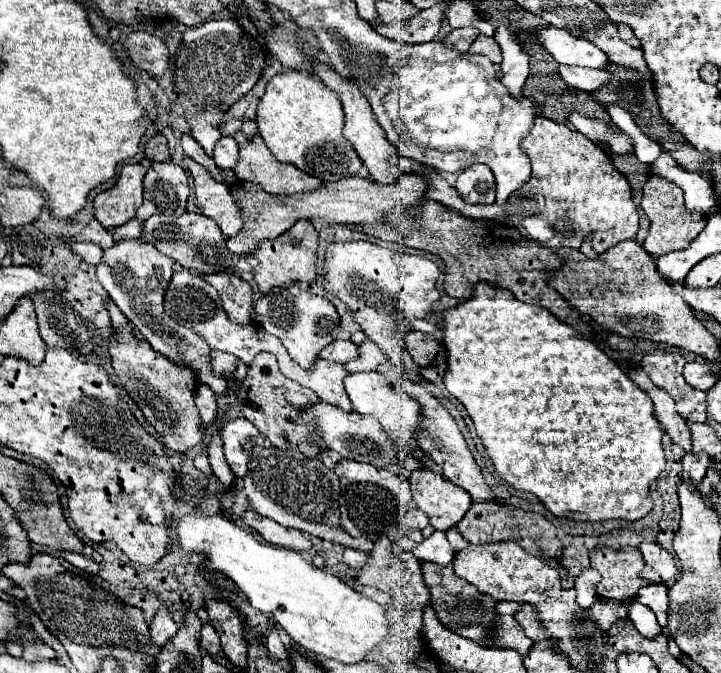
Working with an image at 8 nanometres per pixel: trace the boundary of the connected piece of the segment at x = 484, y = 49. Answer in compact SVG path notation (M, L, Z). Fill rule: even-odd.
M479 35L473 45L469 47L469 53L481 53L485 57L491 59L491 63L499 65L501 63L501 51L499 51L499 45L495 43L495 39L487 39L485 35Z

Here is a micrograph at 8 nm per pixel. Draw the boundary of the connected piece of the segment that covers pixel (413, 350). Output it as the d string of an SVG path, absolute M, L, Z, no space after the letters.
M411 331L407 333L407 349L413 357L413 361L419 365L419 367L427 367L433 363L441 343L433 337L433 335L427 335L427 333L419 333L419 331Z

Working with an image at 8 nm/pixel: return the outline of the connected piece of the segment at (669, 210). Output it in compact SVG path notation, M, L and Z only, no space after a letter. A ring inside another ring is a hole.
M651 175L643 187L641 207L651 221L649 235L643 243L643 247L655 259L667 255L669 251L687 247L687 243L691 243L691 239L695 239L695 235L699 235L699 231L705 227L705 215L689 215L689 211L683 211L683 191L677 185L665 181L665 179L659 179L655 175Z

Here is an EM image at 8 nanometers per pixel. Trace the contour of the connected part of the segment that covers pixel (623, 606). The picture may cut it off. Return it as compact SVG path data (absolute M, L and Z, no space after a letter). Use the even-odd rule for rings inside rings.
M597 601L593 607L587 609L587 615L591 617L591 621L597 627L603 627L603 631L607 631L607 627L611 627L611 623L615 623L615 619L623 619L623 615L627 615L627 607L629 607L629 603Z

